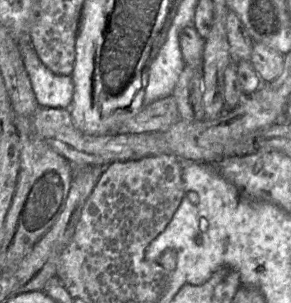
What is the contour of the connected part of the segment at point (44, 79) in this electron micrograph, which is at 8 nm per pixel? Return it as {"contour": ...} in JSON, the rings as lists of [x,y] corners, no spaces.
{"contour":[[[30,36],[21,40],[18,43],[18,47],[39,107],[68,109],[72,103],[74,94],[74,84],[71,76],[57,75],[49,70],[41,62],[37,52],[33,48]]]}

